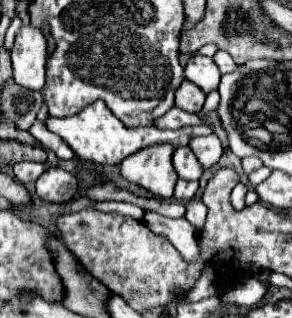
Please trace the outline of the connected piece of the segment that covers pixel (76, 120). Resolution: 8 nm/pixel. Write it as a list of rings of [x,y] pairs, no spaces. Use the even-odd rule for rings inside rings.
[[[102,100],[90,104],[88,108],[84,108],[82,112],[74,114],[74,116],[66,116],[66,118],[54,118],[48,116],[46,118],[46,128],[54,134],[58,134],[72,150],[76,156],[80,156],[86,162],[92,162],[96,166],[104,166],[104,164],[120,164],[124,158],[128,158],[130,154],[152,146],[152,144],[160,144],[160,142],[172,142],[174,146],[186,146],[190,142],[190,138],[194,136],[208,136],[212,134],[212,126],[208,122],[202,122],[198,126],[186,126],[186,128],[178,128],[178,130],[160,130],[154,126],[136,126],[136,128],[126,128],[108,108],[106,104],[102,104]]]

